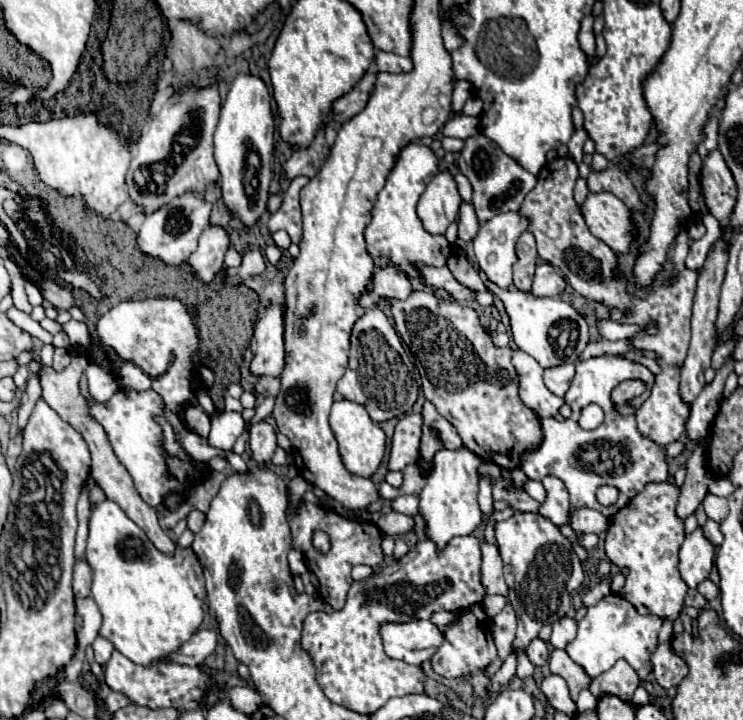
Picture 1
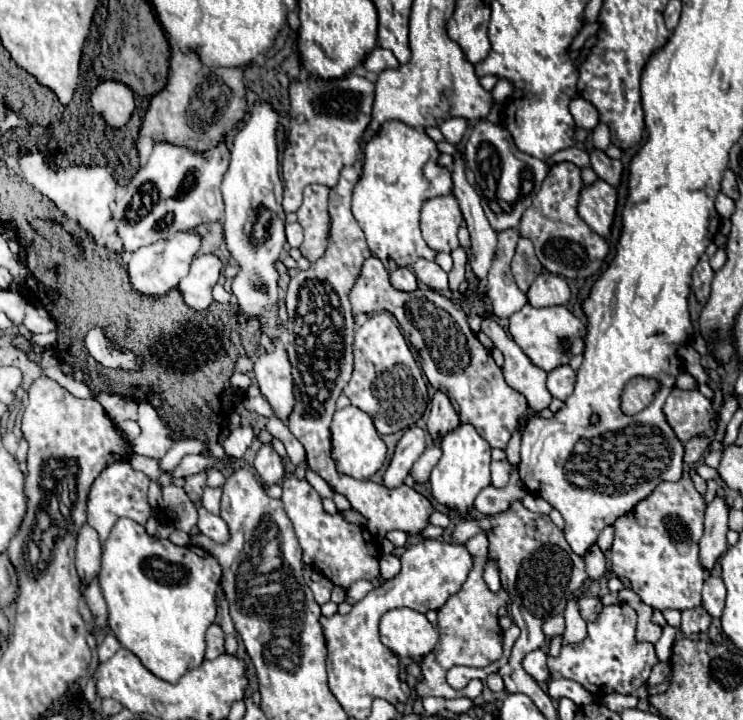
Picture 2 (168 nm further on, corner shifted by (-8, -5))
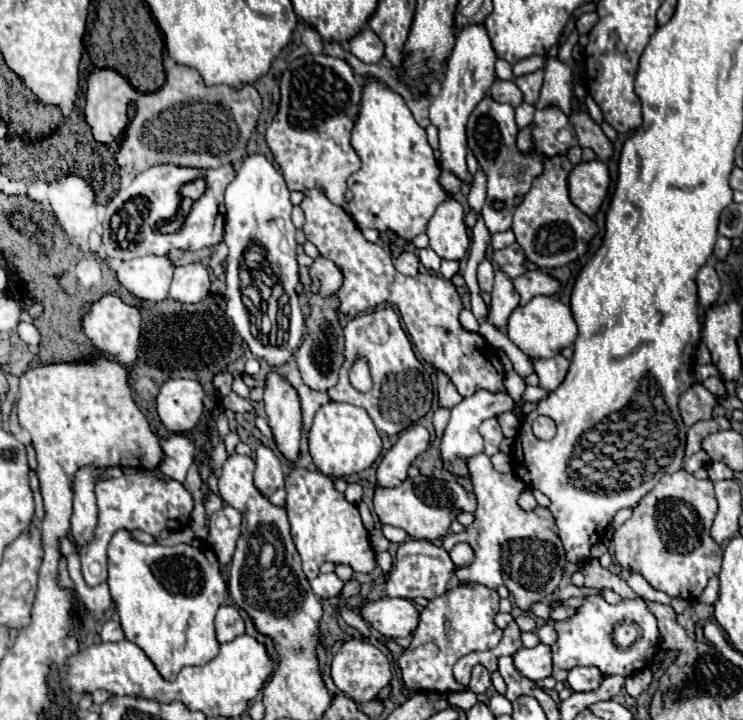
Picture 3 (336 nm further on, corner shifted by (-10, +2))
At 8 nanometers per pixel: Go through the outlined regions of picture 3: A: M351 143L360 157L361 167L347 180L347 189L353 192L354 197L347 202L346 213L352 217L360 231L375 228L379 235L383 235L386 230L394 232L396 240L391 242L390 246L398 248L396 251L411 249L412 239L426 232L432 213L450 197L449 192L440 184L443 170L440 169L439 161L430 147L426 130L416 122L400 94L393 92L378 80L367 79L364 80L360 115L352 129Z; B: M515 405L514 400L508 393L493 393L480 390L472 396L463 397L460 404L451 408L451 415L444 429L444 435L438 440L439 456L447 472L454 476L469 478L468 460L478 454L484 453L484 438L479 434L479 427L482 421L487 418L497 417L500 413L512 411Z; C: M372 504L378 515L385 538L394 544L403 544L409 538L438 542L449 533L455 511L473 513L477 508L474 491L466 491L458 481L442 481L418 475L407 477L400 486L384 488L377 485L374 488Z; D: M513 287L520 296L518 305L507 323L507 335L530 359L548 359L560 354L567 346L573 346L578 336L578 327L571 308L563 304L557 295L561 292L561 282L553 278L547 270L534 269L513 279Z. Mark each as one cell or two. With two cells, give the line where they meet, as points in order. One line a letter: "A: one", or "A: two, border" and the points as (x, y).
A: one
B: one
C: two, border (382, 525), (388, 524), (401, 527), (410, 537)
D: two, border (556, 296), (538, 294), (520, 305)

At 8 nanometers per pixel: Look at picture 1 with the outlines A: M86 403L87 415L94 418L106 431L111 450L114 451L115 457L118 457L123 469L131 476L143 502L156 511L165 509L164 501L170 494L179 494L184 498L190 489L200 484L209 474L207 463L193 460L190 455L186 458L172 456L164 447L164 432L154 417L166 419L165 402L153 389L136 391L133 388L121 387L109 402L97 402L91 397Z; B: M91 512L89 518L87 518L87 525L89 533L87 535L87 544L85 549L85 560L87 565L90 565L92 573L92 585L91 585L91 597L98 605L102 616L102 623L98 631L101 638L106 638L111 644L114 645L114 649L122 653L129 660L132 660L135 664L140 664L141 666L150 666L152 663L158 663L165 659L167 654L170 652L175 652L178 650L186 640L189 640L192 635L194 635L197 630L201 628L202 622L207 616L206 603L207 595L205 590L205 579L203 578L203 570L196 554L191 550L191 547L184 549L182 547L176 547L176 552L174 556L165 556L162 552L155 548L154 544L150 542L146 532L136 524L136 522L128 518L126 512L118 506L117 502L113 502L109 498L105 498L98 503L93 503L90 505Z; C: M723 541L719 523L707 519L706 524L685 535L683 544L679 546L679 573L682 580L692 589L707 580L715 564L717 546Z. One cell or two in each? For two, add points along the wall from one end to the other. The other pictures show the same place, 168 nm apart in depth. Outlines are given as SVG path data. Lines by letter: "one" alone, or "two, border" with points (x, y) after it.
A: one
B: one
C: two, border (701, 526), (702, 534), (716, 547)

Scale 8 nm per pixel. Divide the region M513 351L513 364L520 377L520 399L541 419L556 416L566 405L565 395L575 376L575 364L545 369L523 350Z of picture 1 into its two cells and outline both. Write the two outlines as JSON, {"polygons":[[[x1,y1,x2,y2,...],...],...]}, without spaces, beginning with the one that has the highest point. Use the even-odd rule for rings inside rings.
{"polygons":[[[519,348,513,351,513,364,520,377,520,399,541,419,556,416,566,405,565,397,556,396,548,390,543,379,545,368,534,358]],[[562,364,545,369,543,379,546,387,556,396,565,397,575,376,575,364]]]}

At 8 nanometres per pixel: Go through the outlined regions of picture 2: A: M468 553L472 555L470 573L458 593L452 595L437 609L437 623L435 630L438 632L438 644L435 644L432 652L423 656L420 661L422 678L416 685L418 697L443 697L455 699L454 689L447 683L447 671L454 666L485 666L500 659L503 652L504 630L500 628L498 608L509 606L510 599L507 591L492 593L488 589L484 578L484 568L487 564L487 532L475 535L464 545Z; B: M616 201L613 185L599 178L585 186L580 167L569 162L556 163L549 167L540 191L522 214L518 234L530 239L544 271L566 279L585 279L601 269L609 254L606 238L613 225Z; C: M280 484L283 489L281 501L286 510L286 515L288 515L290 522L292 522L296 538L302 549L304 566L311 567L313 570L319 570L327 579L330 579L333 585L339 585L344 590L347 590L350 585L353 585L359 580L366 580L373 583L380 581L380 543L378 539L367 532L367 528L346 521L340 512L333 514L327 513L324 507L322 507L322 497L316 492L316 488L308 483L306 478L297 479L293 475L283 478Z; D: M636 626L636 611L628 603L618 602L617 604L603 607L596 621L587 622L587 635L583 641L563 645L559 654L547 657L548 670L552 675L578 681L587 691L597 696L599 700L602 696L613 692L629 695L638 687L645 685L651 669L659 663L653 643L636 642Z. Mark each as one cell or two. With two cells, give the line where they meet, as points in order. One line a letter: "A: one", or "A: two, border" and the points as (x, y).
A: one
B: two, border (584, 186), (579, 191), (577, 197), (576, 212), (605, 239)
C: one
D: one

